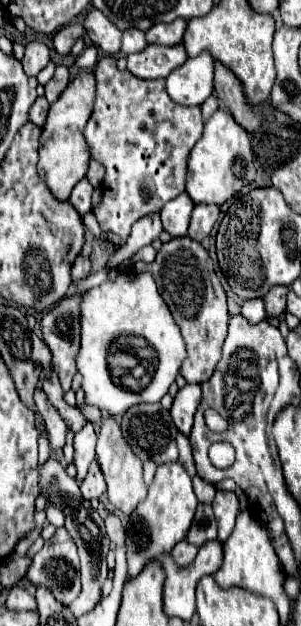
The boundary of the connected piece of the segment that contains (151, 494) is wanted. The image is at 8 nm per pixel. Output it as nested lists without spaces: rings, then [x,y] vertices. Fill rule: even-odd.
[[[178,461],[162,463],[158,465],[154,473],[154,481],[148,485],[148,495],[134,513],[130,515],[130,521],[126,525],[126,565],[128,573],[126,579],[132,579],[138,575],[146,561],[156,561],[162,555],[170,553],[172,547],[182,541],[188,535],[188,529],[194,519],[198,499],[192,491],[192,479],[188,477],[186,469]]]

